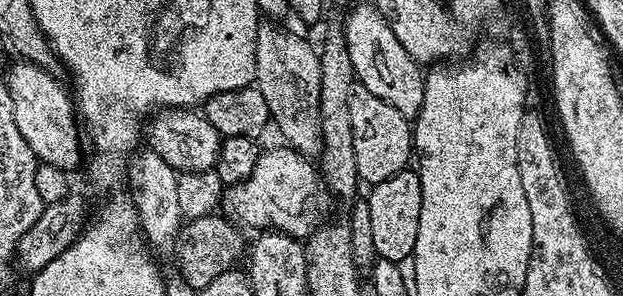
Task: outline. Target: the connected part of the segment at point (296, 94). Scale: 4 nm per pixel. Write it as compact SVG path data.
M260 24L255 36L255 80L254 88L259 89L262 98L268 104L270 120L279 128L282 139L288 146L304 157L311 159L319 154L323 146L321 139L321 111L319 99L321 95L321 63L316 46L311 46L303 37L290 33L287 29L278 29L278 24Z

